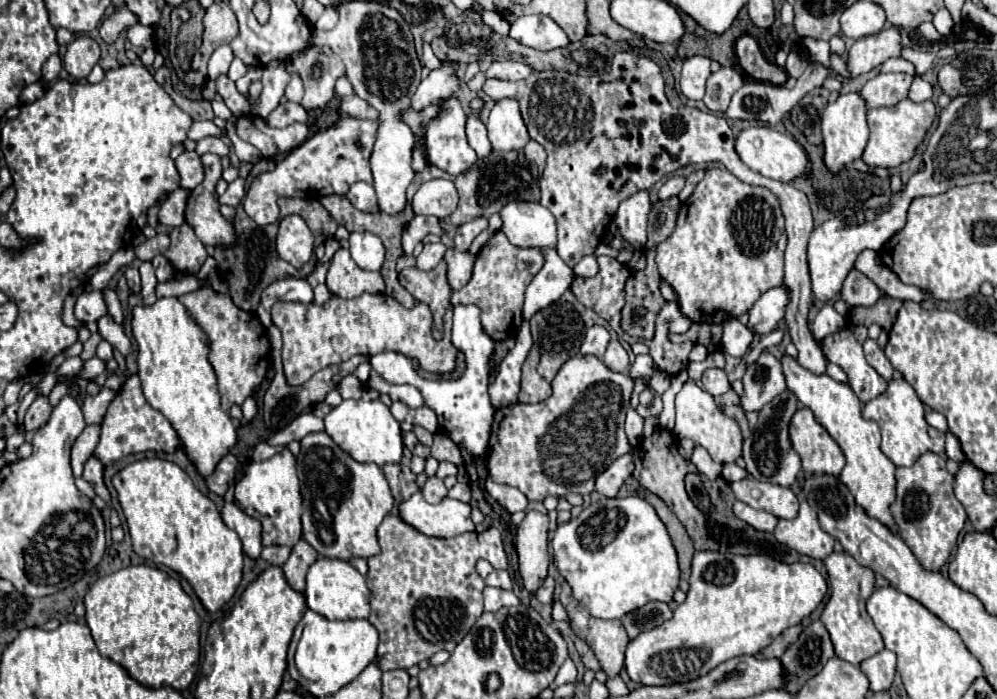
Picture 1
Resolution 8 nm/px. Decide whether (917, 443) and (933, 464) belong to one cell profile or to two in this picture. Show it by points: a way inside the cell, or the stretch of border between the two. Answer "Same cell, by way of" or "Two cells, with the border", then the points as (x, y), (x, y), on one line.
Two cells, with the border (897, 467), (911, 467), (911, 465), (915, 464), (915, 461), (919, 459), (921, 455), (924, 455), (928, 452), (943, 455)

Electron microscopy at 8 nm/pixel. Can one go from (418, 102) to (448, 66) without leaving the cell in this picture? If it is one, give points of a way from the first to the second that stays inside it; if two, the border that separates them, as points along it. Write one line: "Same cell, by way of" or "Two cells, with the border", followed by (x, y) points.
Same cell, by way of (433, 85)

